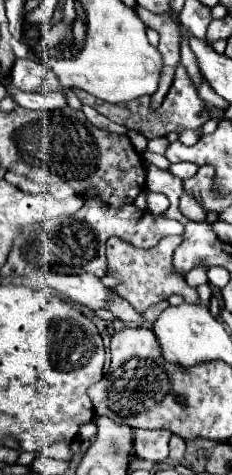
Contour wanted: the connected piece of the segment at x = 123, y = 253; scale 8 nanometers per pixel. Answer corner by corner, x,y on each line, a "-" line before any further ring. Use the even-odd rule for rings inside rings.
167,236
163,238
157,246
145,250
145,248
135,248
129,242
123,242
121,238
109,238
107,240
107,264
109,264
109,274
119,278
121,284
115,288
117,294
121,294
137,312
145,312
149,306
167,300
171,294
181,294
185,302
195,304
199,302
199,294
195,288
191,288
185,282
183,274
175,274
173,268
173,250
181,242
181,236

